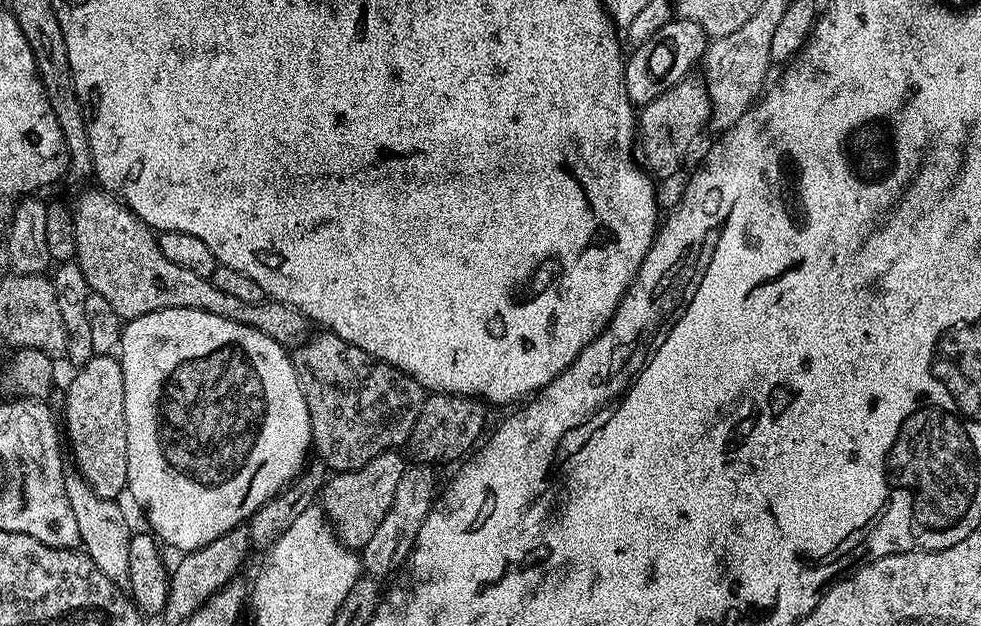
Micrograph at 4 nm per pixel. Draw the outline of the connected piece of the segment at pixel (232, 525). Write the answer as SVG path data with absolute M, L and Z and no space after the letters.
M167 308L139 316L123 325L118 359L122 366L126 394L126 454L128 455L126 492L140 503L140 508L148 519L149 526L147 527L165 545L168 543L170 547L177 548L177 553L187 554L198 550L214 542L214 538L222 538L222 534L241 527L252 517L253 512L257 512L268 500L273 500L281 490L299 477L309 459L308 452L310 456L312 427L310 414L306 410L306 398L300 389L300 383L292 365L292 357L286 351L285 345L274 342L274 338L250 326L230 322L230 318L218 318L218 314L210 314L193 308Z

